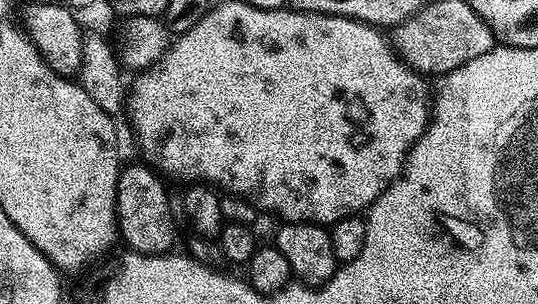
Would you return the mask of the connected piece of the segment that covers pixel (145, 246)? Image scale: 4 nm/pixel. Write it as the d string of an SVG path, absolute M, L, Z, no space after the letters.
M138 161L138 163L133 163L130 165L122 166L121 175L117 178L117 230L119 232L120 238L125 238L126 248L129 251L138 251L140 255L163 255L174 250L173 242L177 239L177 227L173 224L173 207L169 204L169 195L165 192L165 187L161 184L162 176L158 174L152 166L146 165L144 162Z

